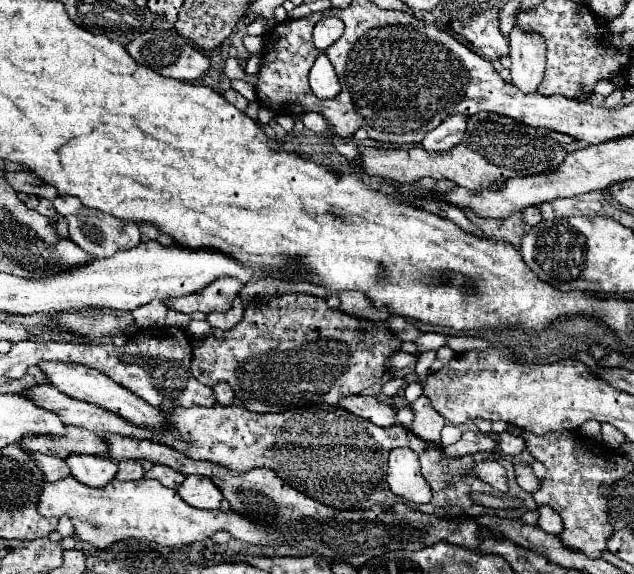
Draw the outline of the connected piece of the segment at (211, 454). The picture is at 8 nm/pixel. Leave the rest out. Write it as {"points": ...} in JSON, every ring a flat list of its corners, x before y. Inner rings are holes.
{"points":[[49,382,37,384,25,390,23,394,29,394,29,398,33,398,33,402,37,402,41,408,53,410,65,426,79,426,79,428,103,432,103,434,109,432,109,434,121,434,131,438,157,440,167,446,173,446,177,452,189,454,189,458,209,460,237,472,249,472,253,468,269,468,289,486,297,488,305,496,317,502,323,502,325,506,331,506,335,510,369,510,375,504,381,504,381,508,387,510,387,508,393,508,395,504,405,504,417,512,433,514,447,520,477,518,481,514,493,514,501,518,523,516,521,508,519,510,489,510,471,502,471,492,507,496,507,494,499,494,489,484,473,476,463,478,459,474,461,466,467,468,467,464,477,460,475,454,447,458,447,462,441,462,445,458,443,448,423,442,411,430,403,426,381,428,371,424,365,418,357,418,345,412,343,408,331,406,331,404,315,404,305,410,287,410,279,414,257,414,235,404,233,406,215,404,211,408,201,408,201,406,175,408,173,412,167,412,171,420,171,428,165,434,151,434,143,428,123,422,123,418,113,412,107,412,99,406,61,394,55,386,49,386],[397,446,409,446,411,450,419,452,423,478,429,482,433,492,433,498,429,504,413,504,405,498,395,496,389,490,389,484,385,480,387,456]]}

